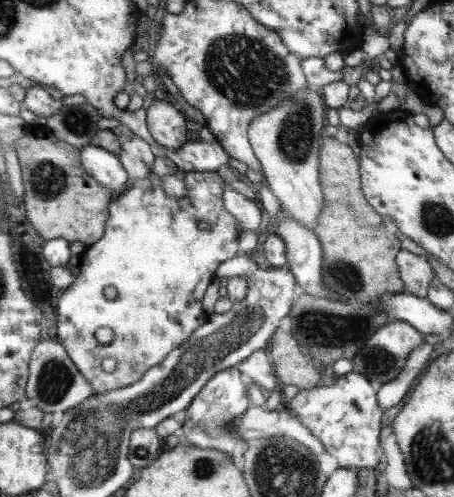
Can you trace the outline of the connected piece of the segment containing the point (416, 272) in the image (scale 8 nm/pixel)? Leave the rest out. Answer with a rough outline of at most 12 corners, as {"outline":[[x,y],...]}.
{"outline":[[397,253],[406,292],[425,298],[437,280],[427,258]]}

